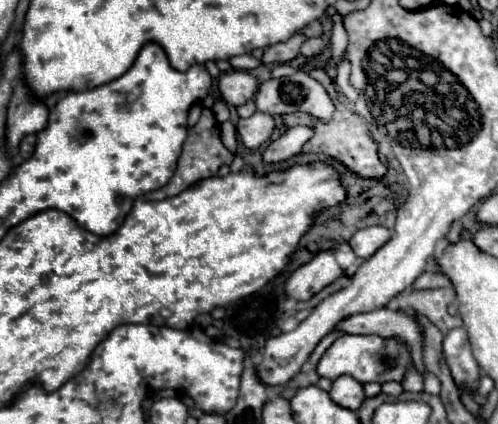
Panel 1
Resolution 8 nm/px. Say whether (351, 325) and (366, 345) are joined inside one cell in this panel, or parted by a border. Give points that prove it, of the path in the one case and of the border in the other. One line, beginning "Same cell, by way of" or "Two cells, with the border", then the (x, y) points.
Two cells, with the border (342, 334), (377, 334), (382, 336), (382, 338), (395, 336), (404, 339), (408, 346), (411, 346), (412, 358), (415, 364), (414, 368)

